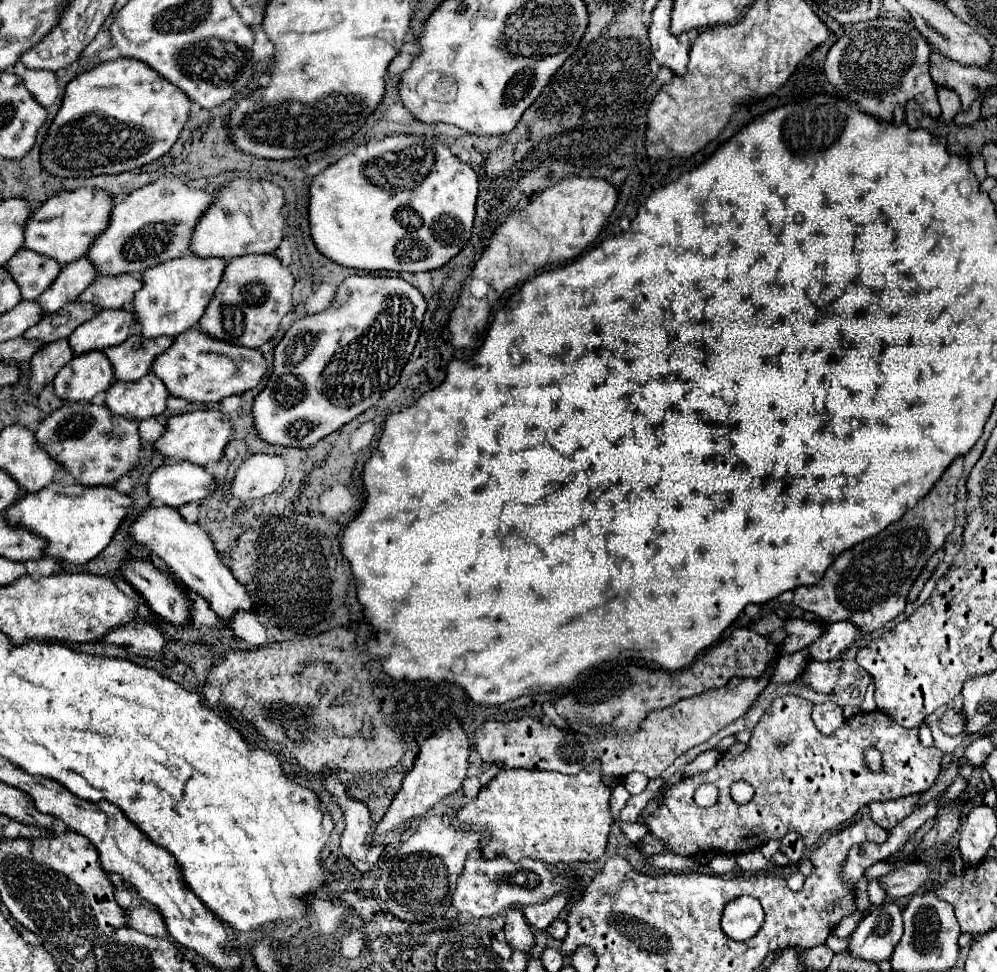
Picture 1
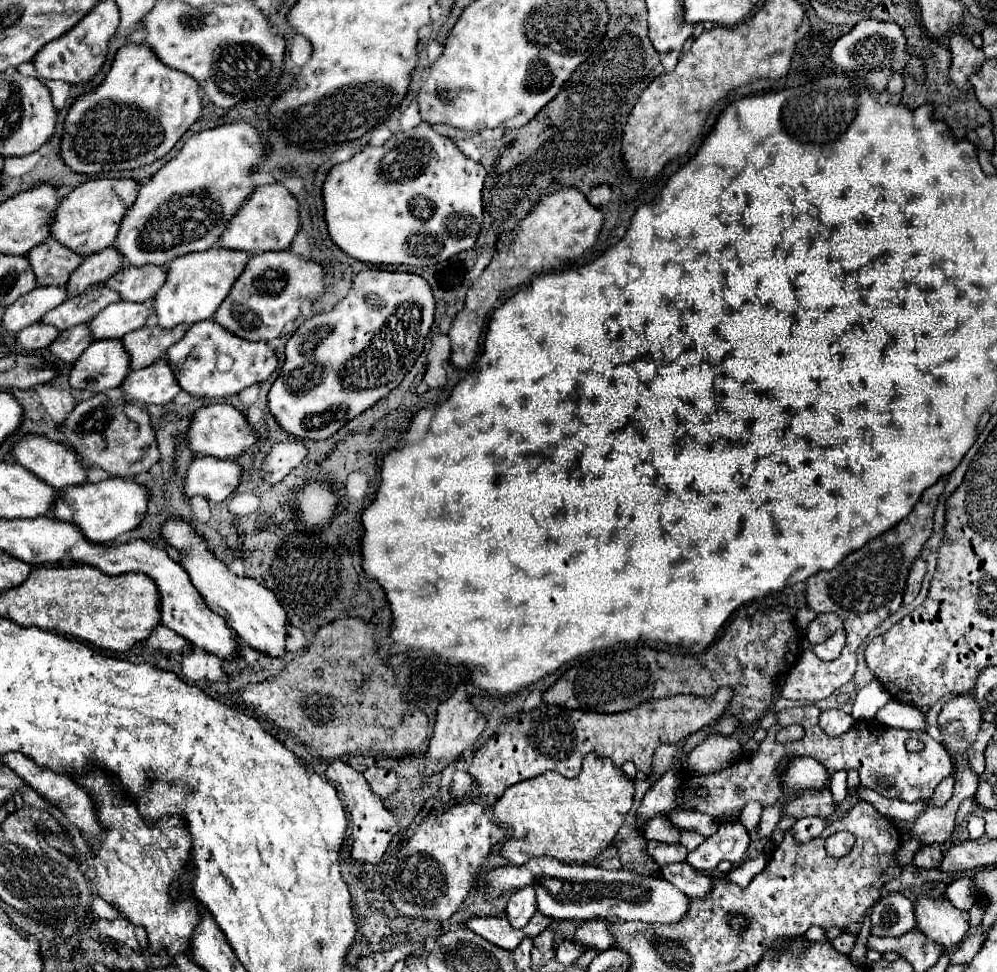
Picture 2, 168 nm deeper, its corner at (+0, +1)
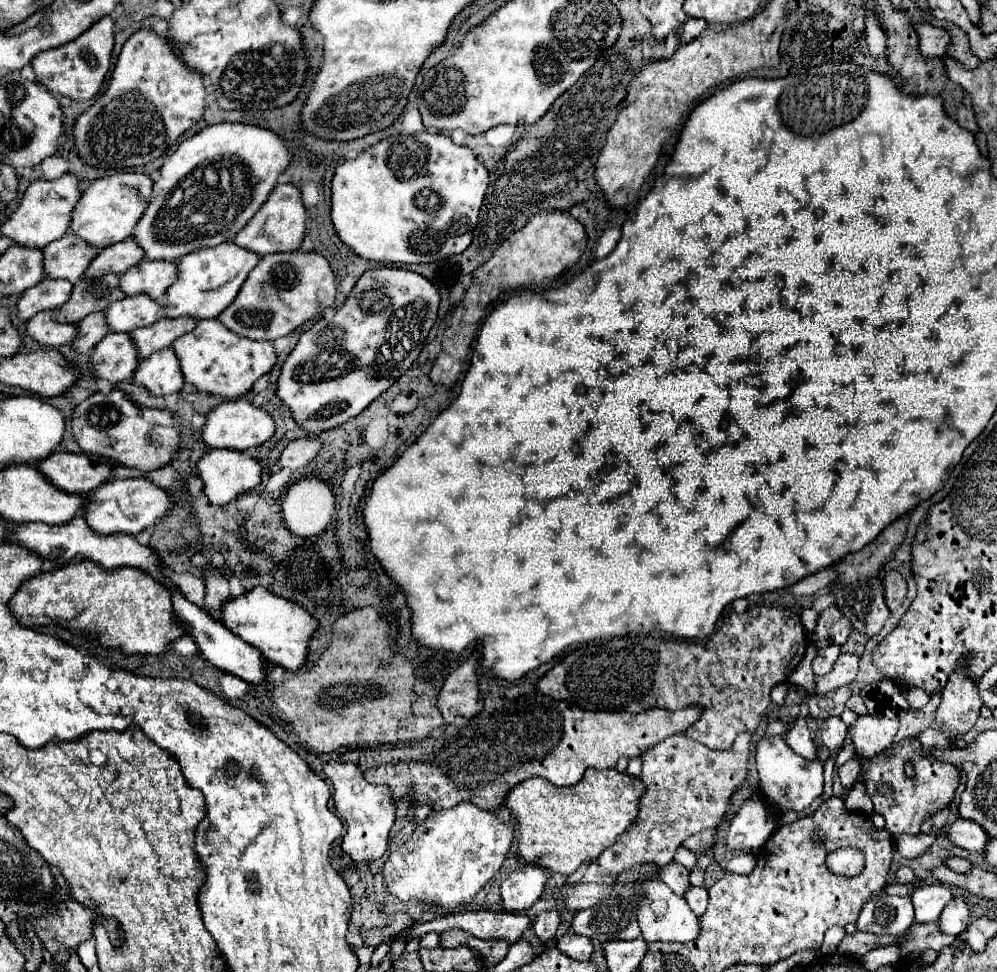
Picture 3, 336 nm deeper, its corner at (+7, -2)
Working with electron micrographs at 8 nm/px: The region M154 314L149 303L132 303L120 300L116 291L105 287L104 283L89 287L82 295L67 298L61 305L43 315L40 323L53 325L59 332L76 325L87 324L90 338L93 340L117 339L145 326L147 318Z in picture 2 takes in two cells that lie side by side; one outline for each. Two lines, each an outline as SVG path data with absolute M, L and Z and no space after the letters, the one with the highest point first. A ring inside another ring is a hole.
M104 283L89 287L82 295L67 298L61 305L43 315L40 323L53 325L59 332L76 325L89 324L102 309L116 303L120 296Z
M117 300L108 305L89 321L90 338L93 340L117 339L145 326L147 318L154 314L149 303L132 303Z

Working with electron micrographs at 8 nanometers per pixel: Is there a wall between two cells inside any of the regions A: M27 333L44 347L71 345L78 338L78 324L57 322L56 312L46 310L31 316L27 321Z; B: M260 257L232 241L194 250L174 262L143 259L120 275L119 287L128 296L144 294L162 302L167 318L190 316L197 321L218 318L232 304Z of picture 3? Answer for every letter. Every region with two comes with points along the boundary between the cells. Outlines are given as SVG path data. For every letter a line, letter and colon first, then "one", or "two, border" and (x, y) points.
A: one
B: two, border (177, 261), (177, 277), (165, 291), (162, 301)

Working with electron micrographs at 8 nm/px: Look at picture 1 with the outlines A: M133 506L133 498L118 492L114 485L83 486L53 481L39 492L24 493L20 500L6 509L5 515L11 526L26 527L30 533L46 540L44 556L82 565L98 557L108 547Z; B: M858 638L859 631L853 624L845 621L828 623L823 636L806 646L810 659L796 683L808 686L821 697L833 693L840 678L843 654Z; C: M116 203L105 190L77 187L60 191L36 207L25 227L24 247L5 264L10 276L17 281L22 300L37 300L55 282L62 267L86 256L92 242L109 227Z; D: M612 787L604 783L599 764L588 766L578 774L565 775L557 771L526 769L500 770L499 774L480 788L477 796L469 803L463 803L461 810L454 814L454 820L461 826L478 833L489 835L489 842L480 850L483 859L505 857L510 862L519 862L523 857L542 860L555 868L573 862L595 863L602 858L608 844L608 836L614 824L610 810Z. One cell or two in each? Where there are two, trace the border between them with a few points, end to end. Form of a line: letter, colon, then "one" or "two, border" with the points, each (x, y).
A: one
B: two, border (842, 655), (839, 654), (827, 661), (810, 659)
C: two, border (23, 247), (49, 255), (62, 266)
D: one

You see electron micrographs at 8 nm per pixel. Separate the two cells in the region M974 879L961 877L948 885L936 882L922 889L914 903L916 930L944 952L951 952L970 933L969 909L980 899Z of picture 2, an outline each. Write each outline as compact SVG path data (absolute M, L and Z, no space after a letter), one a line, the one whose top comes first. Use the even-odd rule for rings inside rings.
M961 877L946 885L945 895L955 907L969 911L980 899L978 889L975 886L973 878Z
M936 882L932 886L922 889L914 903L916 930L944 952L951 952L970 933L968 911L961 910L949 902L945 895L946 884Z

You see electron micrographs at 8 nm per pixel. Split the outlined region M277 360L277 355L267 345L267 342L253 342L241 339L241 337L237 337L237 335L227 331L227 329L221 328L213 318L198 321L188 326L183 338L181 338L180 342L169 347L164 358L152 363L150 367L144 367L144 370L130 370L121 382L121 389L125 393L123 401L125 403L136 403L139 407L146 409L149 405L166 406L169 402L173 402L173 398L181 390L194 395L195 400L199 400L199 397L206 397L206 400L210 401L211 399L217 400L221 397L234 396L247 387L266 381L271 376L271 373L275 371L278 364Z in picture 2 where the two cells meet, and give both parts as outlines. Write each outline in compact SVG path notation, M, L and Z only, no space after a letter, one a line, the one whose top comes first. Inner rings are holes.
M213 318L188 326L185 335L180 342L175 343L167 350L166 356L181 390L194 395L195 400L206 397L207 401L237 395L247 387L266 381L275 371L278 358L274 350L264 341L246 341L237 335L233 335L227 329L221 328Z
M166 357L144 370L130 370L122 379L121 389L125 393L125 403L136 403L143 409L149 405L166 406L181 392Z

